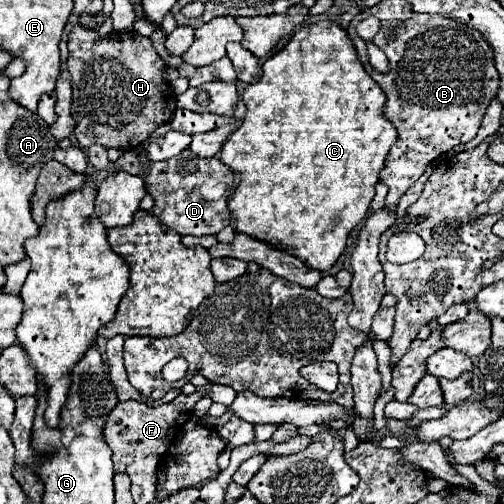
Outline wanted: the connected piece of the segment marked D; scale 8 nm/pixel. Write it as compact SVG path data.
M185 149L173 159L149 163L143 175L147 193L155 199L151 213L159 223L179 235L217 235L229 225L227 193L233 183L233 173L219 159L201 159Z

